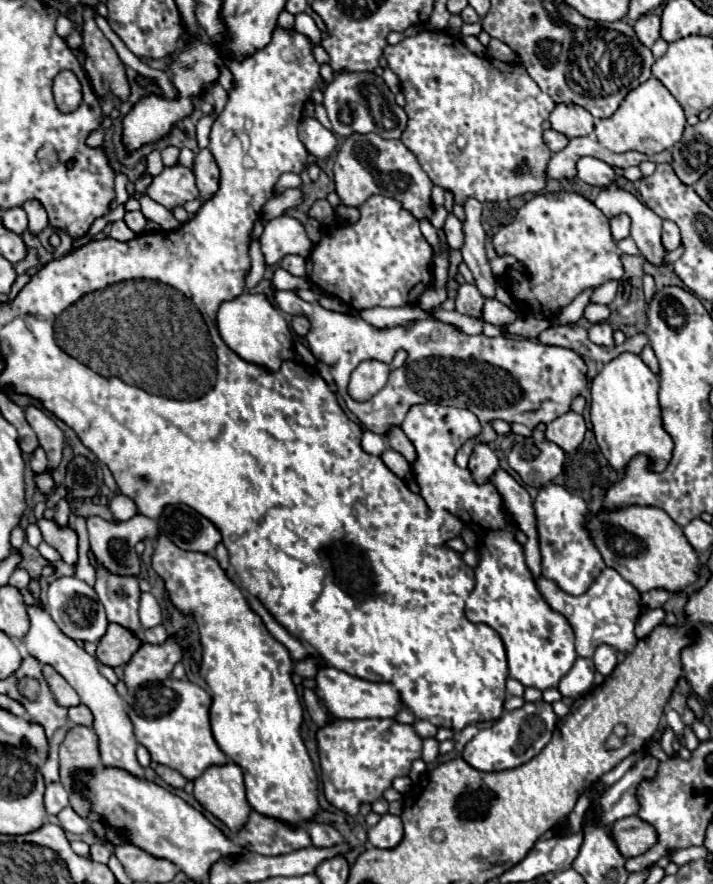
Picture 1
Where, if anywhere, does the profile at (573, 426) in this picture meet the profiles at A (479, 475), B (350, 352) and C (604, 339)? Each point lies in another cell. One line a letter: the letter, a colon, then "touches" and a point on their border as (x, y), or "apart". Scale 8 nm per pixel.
A: apart
B: touches (559, 416)
C: apart

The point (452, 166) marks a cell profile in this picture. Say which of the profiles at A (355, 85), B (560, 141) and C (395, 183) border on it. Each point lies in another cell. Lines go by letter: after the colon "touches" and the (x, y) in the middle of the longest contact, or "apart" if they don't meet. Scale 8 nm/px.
A: touches (406, 122)
B: touches (546, 143)
C: touches (416, 159)

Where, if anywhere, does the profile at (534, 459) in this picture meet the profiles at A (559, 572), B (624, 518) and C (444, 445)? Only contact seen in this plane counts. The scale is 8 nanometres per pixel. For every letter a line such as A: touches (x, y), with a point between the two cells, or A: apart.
A: touches (547, 485)
B: apart
C: apart

